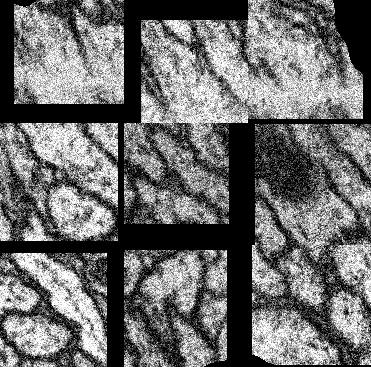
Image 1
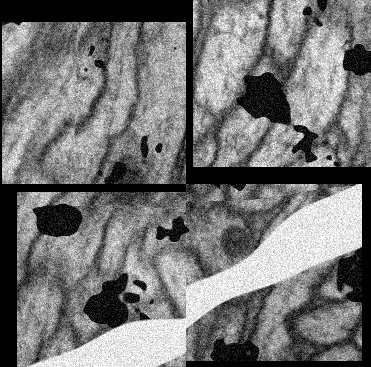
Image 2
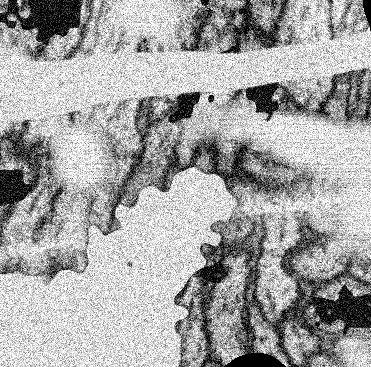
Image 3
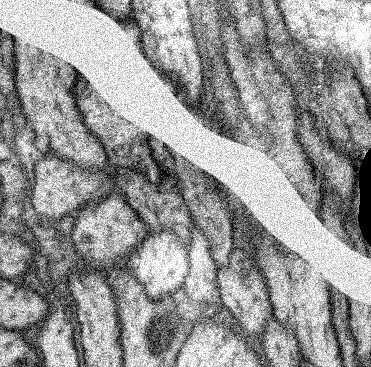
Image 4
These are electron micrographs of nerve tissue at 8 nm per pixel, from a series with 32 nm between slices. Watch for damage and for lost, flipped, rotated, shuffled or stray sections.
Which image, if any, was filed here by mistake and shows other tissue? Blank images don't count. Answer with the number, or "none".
none

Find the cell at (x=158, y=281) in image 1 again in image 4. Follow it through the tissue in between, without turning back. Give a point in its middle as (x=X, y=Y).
(x=162, y=263)

